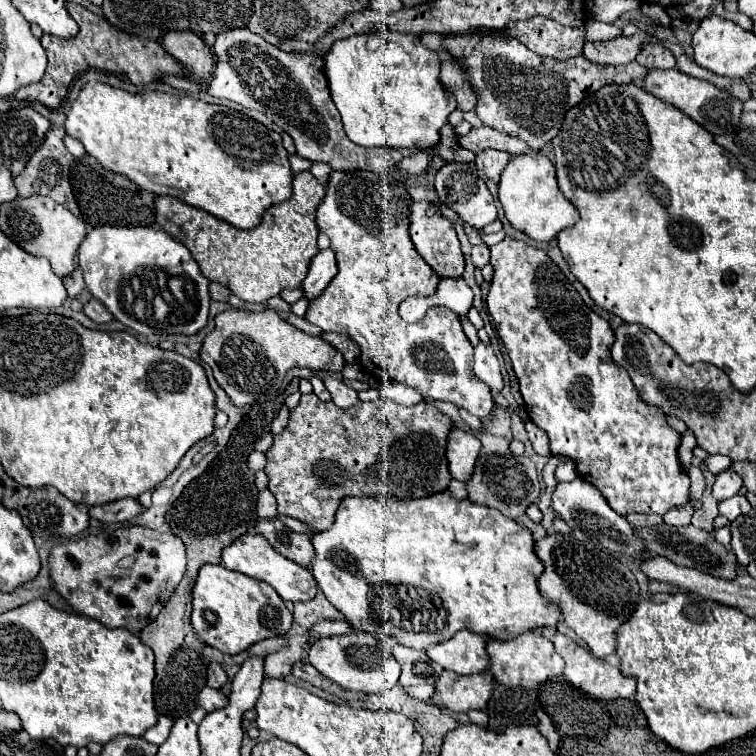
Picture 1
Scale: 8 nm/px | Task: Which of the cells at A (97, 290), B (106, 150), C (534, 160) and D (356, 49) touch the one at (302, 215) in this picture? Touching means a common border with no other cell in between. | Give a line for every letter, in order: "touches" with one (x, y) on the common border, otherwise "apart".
A: touches (186, 248)
B: touches (225, 220)
C: apart
D: apart

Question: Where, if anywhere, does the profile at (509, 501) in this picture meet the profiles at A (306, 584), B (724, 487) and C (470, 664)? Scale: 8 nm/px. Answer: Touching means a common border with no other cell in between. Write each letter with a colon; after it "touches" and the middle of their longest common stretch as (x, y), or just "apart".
A: apart
B: apart
C: apart

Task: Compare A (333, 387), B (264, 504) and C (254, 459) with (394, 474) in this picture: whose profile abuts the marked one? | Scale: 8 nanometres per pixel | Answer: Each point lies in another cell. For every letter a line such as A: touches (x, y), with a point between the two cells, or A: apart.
A: touches (342, 407)
B: touches (274, 498)
C: touches (266, 461)

